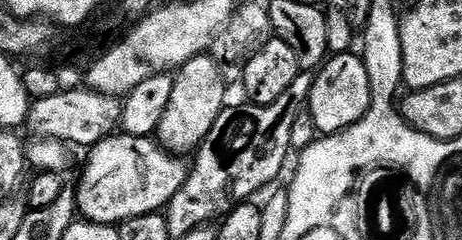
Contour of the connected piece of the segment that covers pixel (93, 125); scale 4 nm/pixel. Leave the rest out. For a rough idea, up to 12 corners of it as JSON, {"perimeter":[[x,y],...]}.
{"perimeter":[[92,89],[36,99],[36,136],[90,148],[125,115],[116,96]]}

